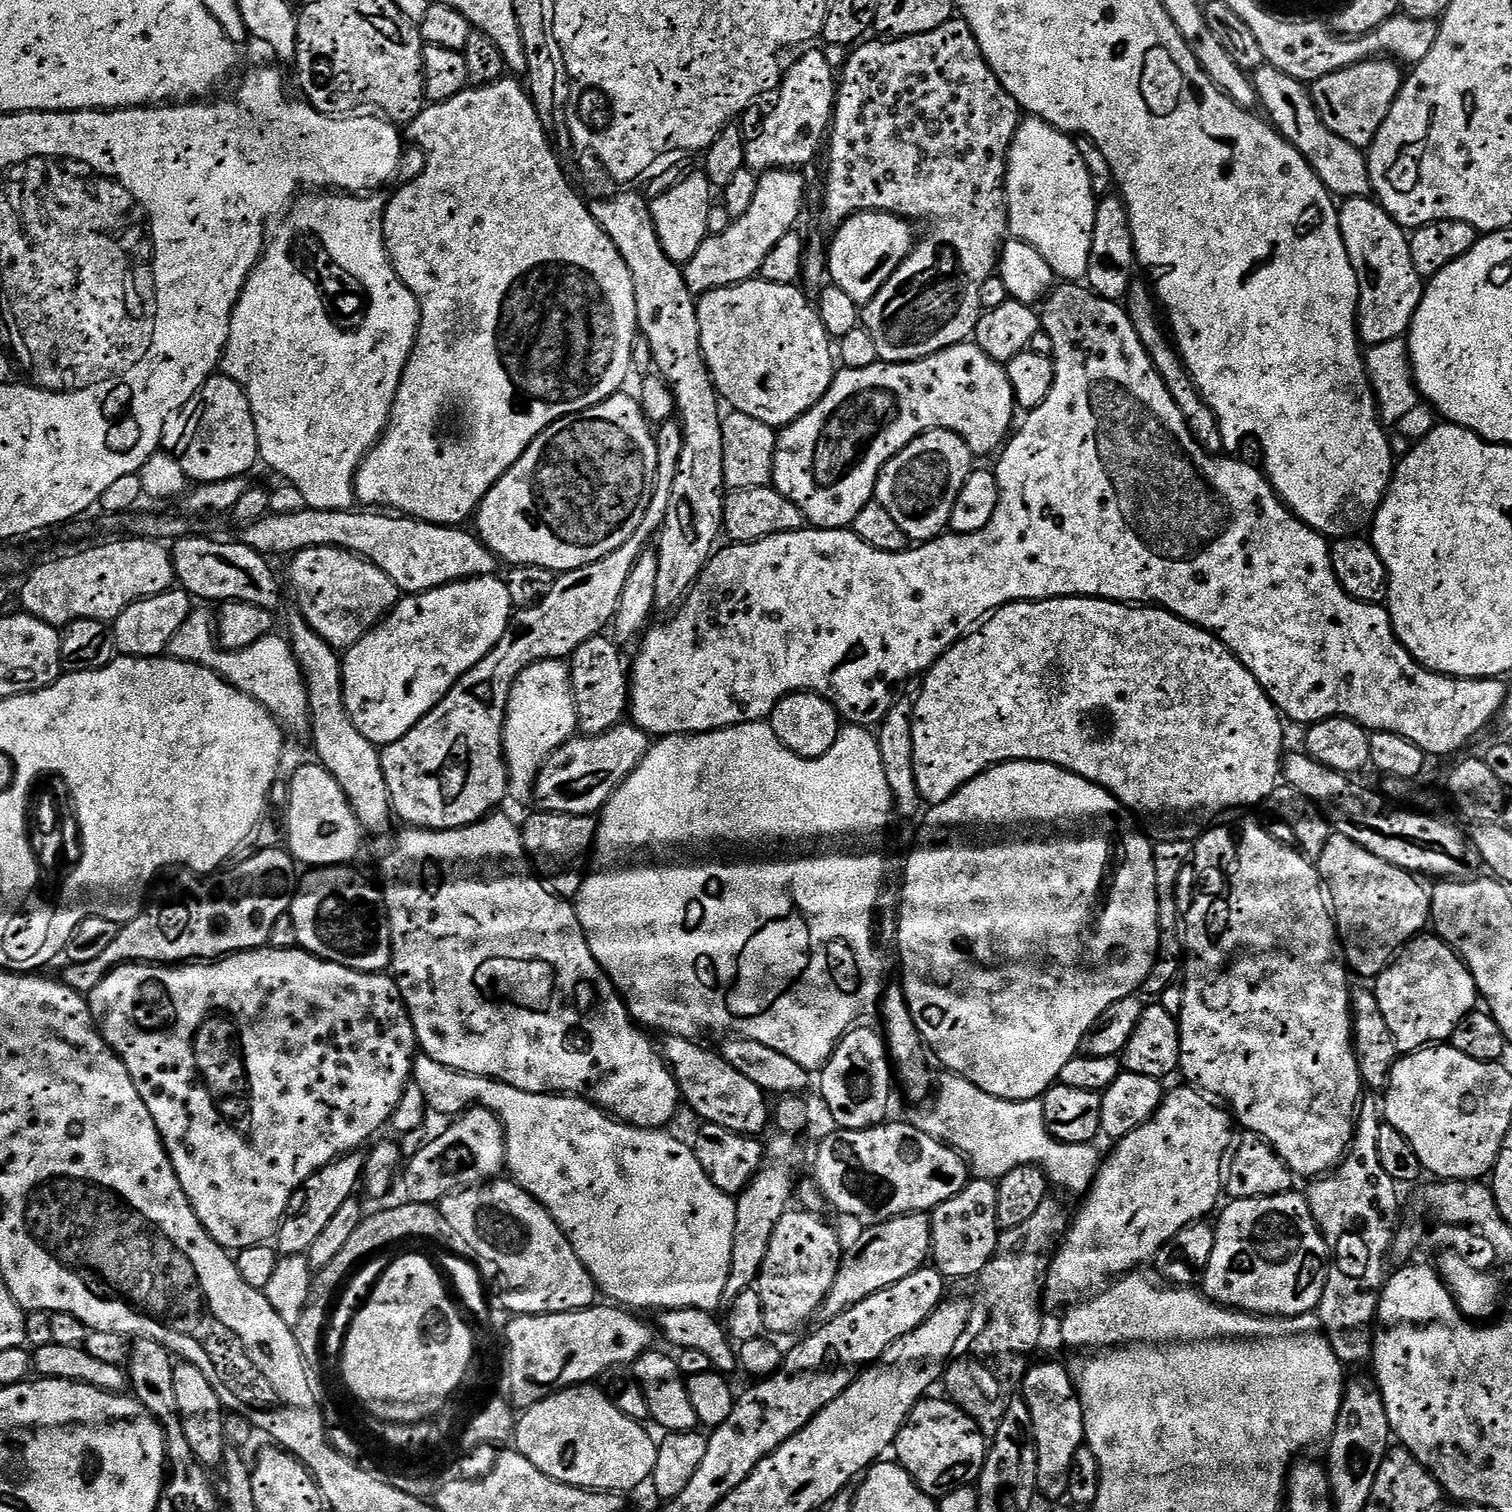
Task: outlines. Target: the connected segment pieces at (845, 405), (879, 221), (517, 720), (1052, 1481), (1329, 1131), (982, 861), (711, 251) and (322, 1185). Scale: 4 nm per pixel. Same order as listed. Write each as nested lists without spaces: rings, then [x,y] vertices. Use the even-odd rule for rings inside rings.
[[[975,342],[955,344],[946,350],[935,352],[932,356],[927,356],[925,360],[913,360],[910,364],[877,362],[865,368],[841,367],[836,375],[832,377],[830,390],[826,390],[823,398],[810,410],[806,410],[806,414],[802,414],[785,428],[779,429],[776,438],[776,453],[773,458],[773,472],[770,484],[771,487],[777,488],[786,498],[790,498],[790,502],[794,502],[794,506],[798,506],[798,510],[802,510],[805,521],[811,527],[843,528],[848,530],[851,529],[854,518],[858,518],[859,512],[862,511],[862,506],[866,506],[874,499],[876,483],[880,477],[880,472],[886,466],[886,462],[890,462],[890,458],[894,458],[894,454],[898,454],[903,448],[910,446],[910,442],[914,442],[914,438],[918,438],[923,432],[930,432],[934,428],[944,428],[947,432],[958,433],[966,442],[969,450],[972,451],[973,457],[988,456],[991,452],[996,454],[1003,449],[1010,433],[1013,431],[1014,423],[1012,424],[1012,419],[1015,418],[1016,412],[1018,413],[1018,405],[1014,390],[1010,386],[1007,367],[999,364],[997,360],[990,359]]]
[[[865,210],[852,213],[838,224],[836,237],[827,245],[827,275],[831,283],[846,290],[856,304],[869,304],[892,277],[894,270],[898,270],[900,263],[912,252],[914,239],[911,227],[913,225],[905,217],[894,212]]]
[[[537,660],[535,664],[522,670],[510,690],[508,713],[504,719],[504,761],[508,764],[508,790],[511,799],[524,800],[533,795],[540,767],[565,742],[577,735],[576,707],[572,693],[572,674],[564,660]]]
[[[1036,1364],[1024,1376],[1022,1398],[1034,1418],[1034,1442],[1038,1454],[1036,1491],[1041,1497],[1060,1502],[1067,1497],[1074,1454],[1085,1443],[1084,1411],[1077,1381],[1060,1364]]]
[[[1240,820],[1237,824],[1220,824],[1217,828],[1209,827],[1207,830],[1200,833],[1194,844],[1194,868],[1200,871],[1200,893],[1192,900],[1192,905],[1188,908],[1188,917],[1186,915],[1182,920],[1182,939],[1186,949],[1186,972],[1190,975],[1185,975],[1182,980],[1182,985],[1185,992],[1185,1006],[1180,1016],[1180,1066],[1178,1069],[1179,1075],[1184,1075],[1189,1085],[1195,1086],[1201,1092],[1212,1098],[1219,1098],[1221,1101],[1229,1100],[1232,1103],[1230,1107],[1231,1115],[1234,1117],[1235,1123],[1240,1124],[1253,1136],[1261,1136],[1271,1148],[1277,1152],[1286,1162],[1286,1166],[1290,1166],[1290,1170],[1297,1177],[1308,1176],[1307,1178],[1319,1178],[1335,1169],[1336,1165],[1343,1160],[1348,1153],[1348,1148],[1352,1144],[1352,1135],[1356,1133],[1356,1117],[1358,1115],[1358,1105],[1362,1099],[1362,1081],[1360,1079],[1360,1071],[1358,1070],[1358,1062],[1356,1061],[1356,1051],[1352,1045],[1352,988],[1348,984],[1348,976],[1350,977],[1350,969],[1348,961],[1344,958],[1344,946],[1340,943],[1340,933],[1336,931],[1336,921],[1332,914],[1330,901],[1326,895],[1326,889],[1320,879],[1319,867],[1313,861],[1309,860],[1303,852],[1295,847],[1283,844],[1280,840],[1275,840],[1262,825],[1256,820]]]
[[[1010,760],[1006,764],[994,764],[987,768],[981,776],[976,776],[970,782],[966,782],[950,798],[946,798],[946,802],[931,805],[927,812],[923,817],[925,820],[924,825],[920,828],[920,837],[916,840],[916,849],[909,854],[908,865],[904,868],[904,889],[900,892],[900,925],[896,928],[896,944],[900,947],[900,968],[904,971],[902,983],[906,1002],[910,1006],[910,1014],[914,1014],[914,1022],[924,1036],[924,1043],[930,1046],[931,1055],[937,1061],[940,1059],[948,1067],[945,1069],[951,1075],[966,1078],[966,1082],[978,1086],[978,1090],[982,1090],[994,1098],[1040,1100],[1044,1093],[1059,1081],[1062,1066],[1066,1066],[1066,1062],[1073,1060],[1080,1052],[1080,1044],[1084,1040],[1084,1035],[1098,1022],[1098,1018],[1102,1018],[1102,1014],[1106,1014],[1106,1010],[1110,1010],[1110,1006],[1114,1006],[1114,1002],[1139,993],[1144,987],[1145,978],[1152,972],[1152,963],[1156,960],[1156,953],[1160,951],[1160,919],[1158,918],[1158,894],[1156,893],[1154,858],[1152,857],[1153,841],[1148,841],[1140,832],[1128,830],[1123,833],[1126,838],[1126,846],[1122,850],[1124,861],[1121,862],[1120,869],[1117,870],[1116,877],[1112,880],[1112,889],[1109,890],[1108,901],[1104,904],[1103,898],[1100,897],[1100,887],[1103,886],[1104,875],[1108,872],[1108,859],[1111,858],[1112,852],[1114,853],[1114,833],[1117,831],[1115,828],[1120,824],[1122,805],[1102,786],[1098,786],[1078,774],[1068,772],[1064,768],[1059,768],[1057,764],[1044,764],[1041,760]]]
[[[770,168],[759,173],[758,194],[746,214],[735,217],[726,231],[717,236],[709,236],[702,242],[698,254],[683,265],[684,281],[694,294],[703,294],[715,288],[725,288],[760,276],[762,262],[766,254],[782,242],[787,232],[797,227],[796,219],[804,208],[804,175],[800,170],[790,168]]]
[[[360,1150],[339,1156],[307,1180],[302,1192],[305,1212],[300,1212],[297,1216],[289,1215],[276,1229],[274,1244],[280,1256],[303,1256],[310,1250],[310,1246],[314,1246],[314,1241],[322,1235],[322,1230],[326,1230],[326,1225],[341,1208],[342,1202],[357,1195],[364,1175],[364,1158],[365,1153]]]

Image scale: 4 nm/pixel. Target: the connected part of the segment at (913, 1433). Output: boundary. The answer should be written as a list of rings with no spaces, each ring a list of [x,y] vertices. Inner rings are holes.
[[[925,1398],[919,1400],[914,1406],[914,1410],[908,1415],[908,1420],[900,1427],[900,1433],[896,1435],[894,1445],[895,1459],[900,1467],[905,1468],[910,1474],[910,1478],[923,1490],[927,1496],[939,1498],[950,1494],[959,1488],[967,1488],[975,1485],[980,1478],[980,1471],[984,1465],[984,1458],[988,1455],[989,1445],[986,1438],[980,1433],[980,1427],[967,1416],[966,1413],[947,1398],[941,1400],[931,1400]]]

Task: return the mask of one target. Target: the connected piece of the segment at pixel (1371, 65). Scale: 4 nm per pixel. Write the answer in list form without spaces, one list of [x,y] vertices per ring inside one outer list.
[[[1364,58],[1349,68],[1340,68],[1311,81],[1312,101],[1322,122],[1334,130],[1338,138],[1346,138],[1350,146],[1361,150],[1371,148],[1382,122],[1386,122],[1386,114],[1390,114],[1390,106],[1394,106],[1400,87],[1404,85],[1406,76],[1400,71],[1401,65],[1391,58]]]

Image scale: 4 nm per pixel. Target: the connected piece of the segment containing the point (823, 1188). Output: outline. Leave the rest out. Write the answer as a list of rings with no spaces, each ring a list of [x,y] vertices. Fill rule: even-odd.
[[[885,1122],[868,1129],[833,1130],[816,1148],[812,1176],[825,1201],[844,1216],[857,1220],[864,1228],[873,1228],[913,1212],[931,1213],[933,1208],[954,1198],[970,1182],[970,1164],[950,1144],[926,1134],[915,1123]]]

